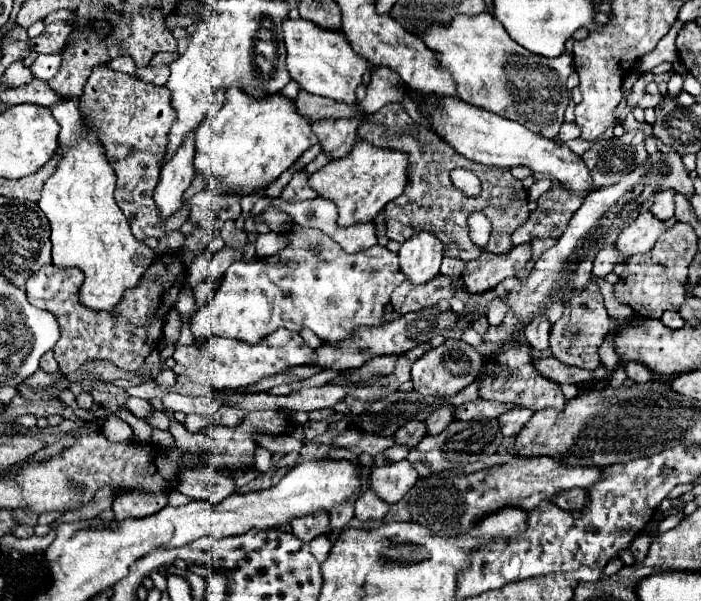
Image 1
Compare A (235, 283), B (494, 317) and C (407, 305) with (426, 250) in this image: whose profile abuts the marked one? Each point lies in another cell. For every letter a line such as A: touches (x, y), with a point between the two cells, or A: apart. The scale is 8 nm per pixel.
A: touches (400, 268)
B: apart
C: touches (422, 283)

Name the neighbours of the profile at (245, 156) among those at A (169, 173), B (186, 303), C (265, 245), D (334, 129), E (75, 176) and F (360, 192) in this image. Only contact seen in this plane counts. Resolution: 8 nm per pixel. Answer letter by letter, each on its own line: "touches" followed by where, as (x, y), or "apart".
A: touches (194, 153)
B: apart
C: apart
D: touches (314, 132)
E: apart
F: apart

